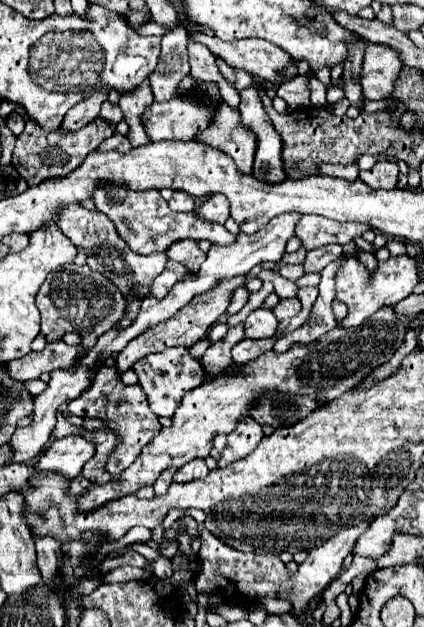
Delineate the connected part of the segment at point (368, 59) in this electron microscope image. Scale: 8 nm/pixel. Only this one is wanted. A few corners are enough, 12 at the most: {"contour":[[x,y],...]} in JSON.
{"contour":[[367,43],[361,87],[387,99],[405,65],[393,49]]}

